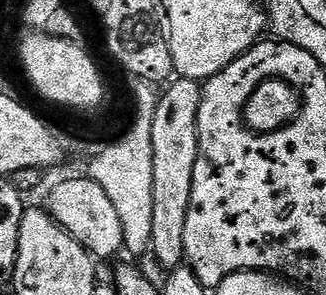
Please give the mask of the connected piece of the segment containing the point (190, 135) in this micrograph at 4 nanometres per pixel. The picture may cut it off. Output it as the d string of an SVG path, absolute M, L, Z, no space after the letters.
M178 77L158 97L153 118L153 221L151 254L164 271L180 267L184 254L185 221L189 198L192 197L193 169L197 162L197 110L200 108L202 85Z

